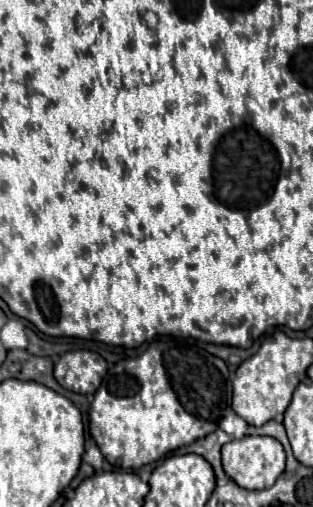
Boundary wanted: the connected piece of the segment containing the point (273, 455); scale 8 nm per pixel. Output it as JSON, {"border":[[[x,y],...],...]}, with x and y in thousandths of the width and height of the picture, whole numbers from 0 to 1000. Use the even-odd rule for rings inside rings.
{"border":[[[776,862],[712,878],[706,909],[719,933],[776,964],[853,964],[911,925],[904,878],[872,862]]]}

